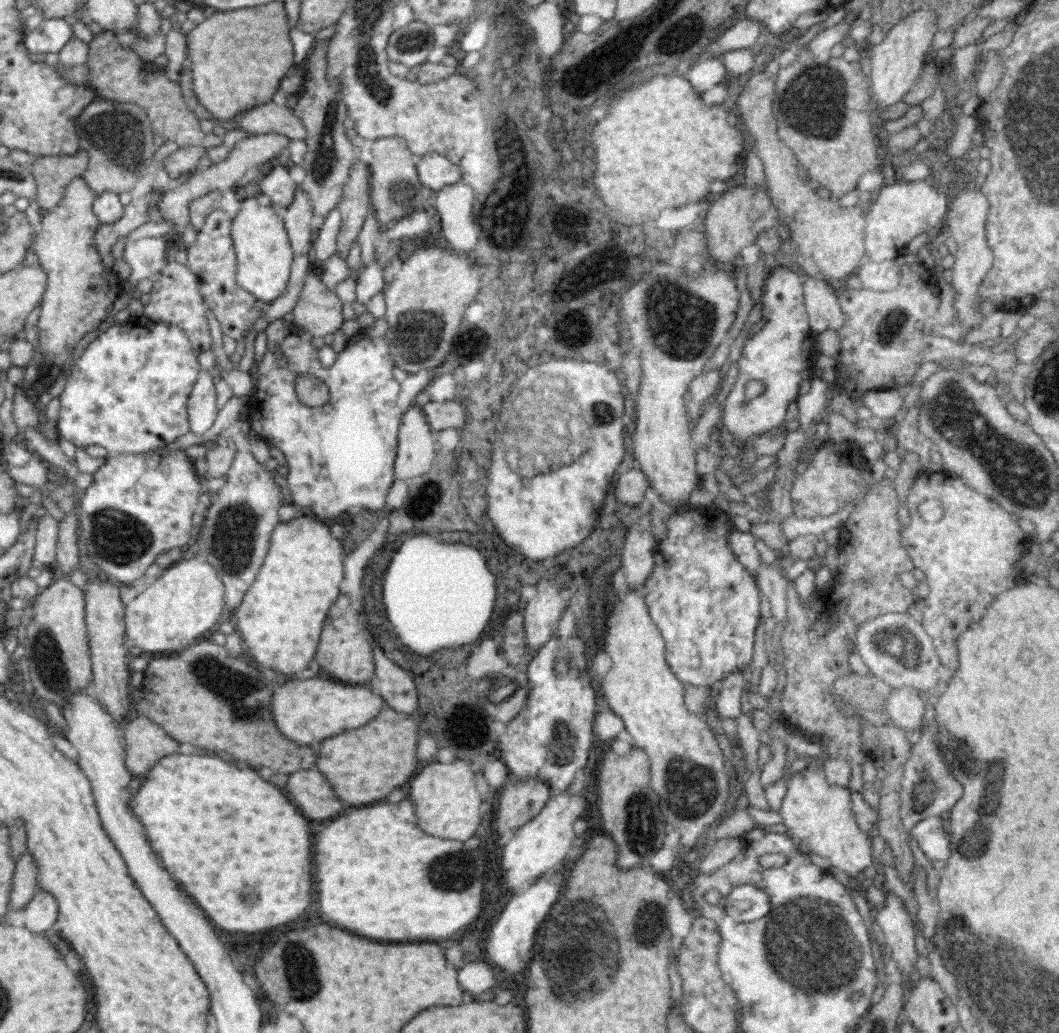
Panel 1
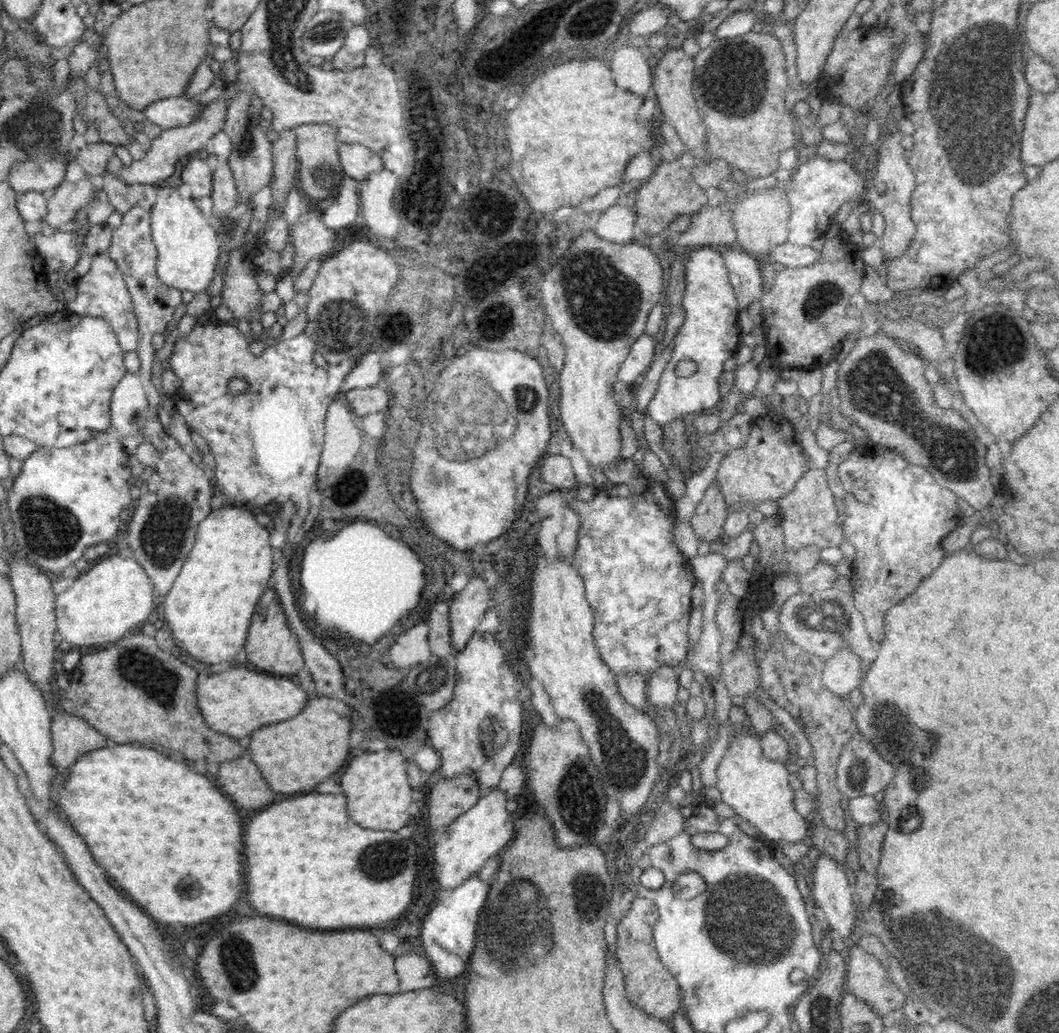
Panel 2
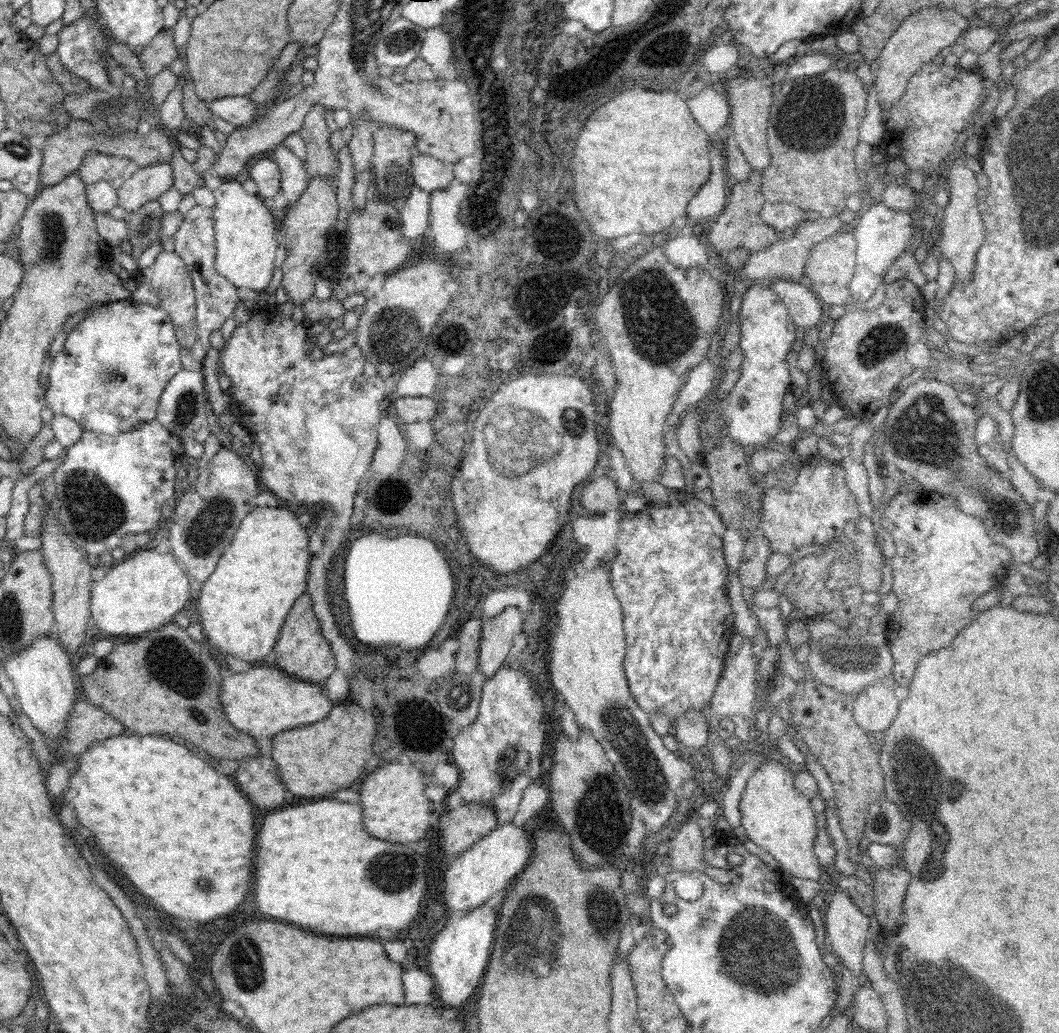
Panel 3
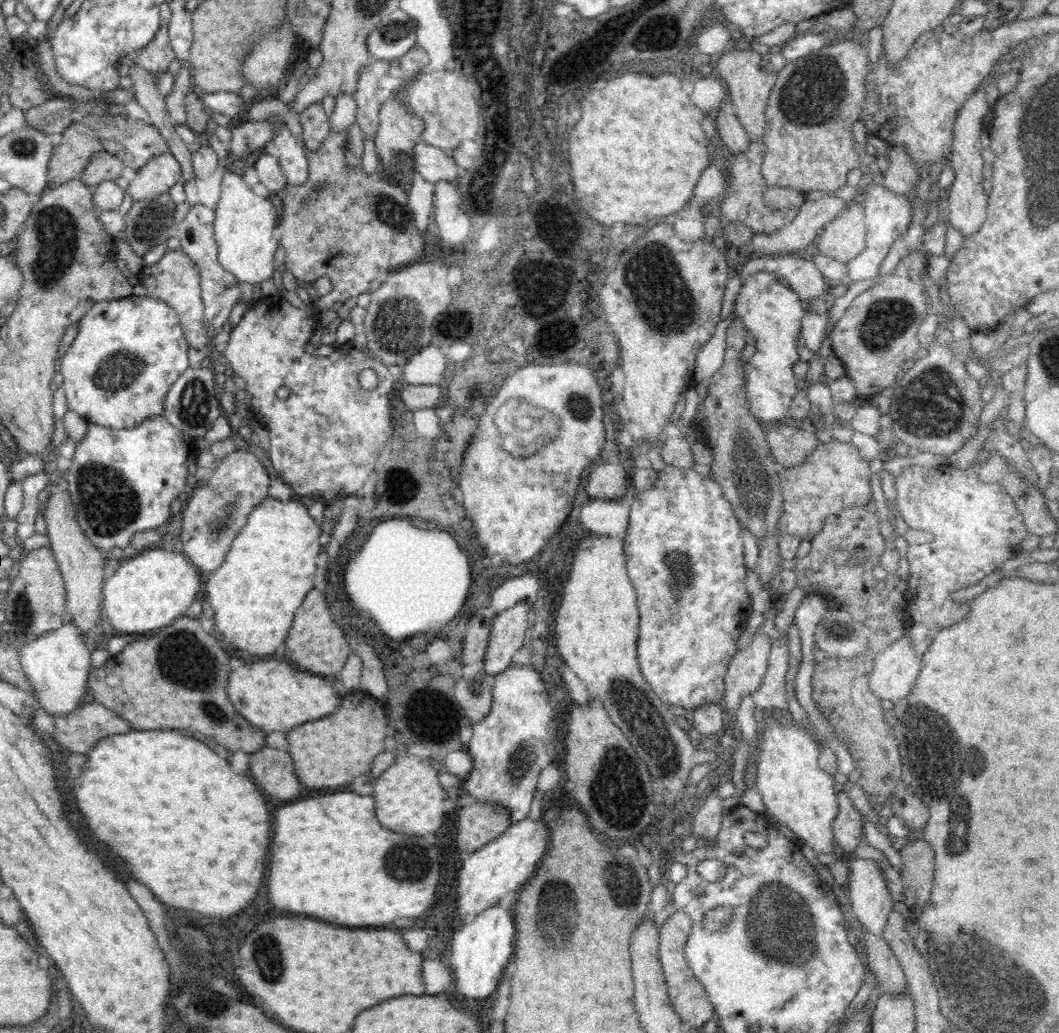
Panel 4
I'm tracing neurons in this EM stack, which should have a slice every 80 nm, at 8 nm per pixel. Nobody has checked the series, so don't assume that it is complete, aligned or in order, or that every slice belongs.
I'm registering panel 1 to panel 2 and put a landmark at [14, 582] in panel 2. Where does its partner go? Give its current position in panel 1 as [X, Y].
[83, 586]

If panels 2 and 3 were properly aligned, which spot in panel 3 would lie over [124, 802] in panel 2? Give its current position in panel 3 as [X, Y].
[147, 794]

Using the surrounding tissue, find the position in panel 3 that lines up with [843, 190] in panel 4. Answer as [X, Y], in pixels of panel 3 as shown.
[839, 212]

